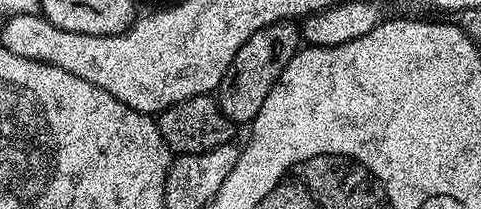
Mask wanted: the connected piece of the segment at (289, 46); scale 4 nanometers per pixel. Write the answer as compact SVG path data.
M293 21L272 23L259 29L259 33L251 33L251 37L243 41L239 53L235 53L223 81L215 92L219 109L234 125L252 124L259 109L263 109L263 101L267 101L267 93L271 93L283 69L287 69L287 65L297 55L302 43L300 26Z

